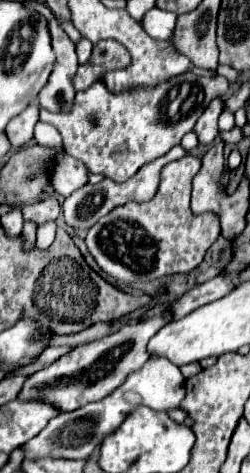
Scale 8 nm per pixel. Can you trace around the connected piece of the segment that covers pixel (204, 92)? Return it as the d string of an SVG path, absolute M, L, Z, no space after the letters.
M191 71L175 75L155 87L131 87L121 93L111 93L97 81L91 89L75 95L69 111L51 113L41 109L39 117L59 129L67 155L83 161L91 173L103 173L109 179L123 183L145 163L179 145L181 137L193 129L207 103L221 97L227 91L227 85L227 79L221 75L199 77Z

